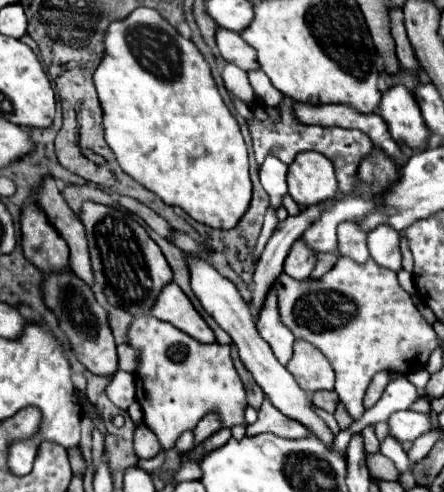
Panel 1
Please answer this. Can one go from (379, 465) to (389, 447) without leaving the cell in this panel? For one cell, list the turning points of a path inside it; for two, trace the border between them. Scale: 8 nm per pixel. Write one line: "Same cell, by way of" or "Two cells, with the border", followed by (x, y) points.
Two cells, with the border (380, 453), (383, 454), (383, 456), (390, 458), (397, 465), (398, 471), (400, 473)

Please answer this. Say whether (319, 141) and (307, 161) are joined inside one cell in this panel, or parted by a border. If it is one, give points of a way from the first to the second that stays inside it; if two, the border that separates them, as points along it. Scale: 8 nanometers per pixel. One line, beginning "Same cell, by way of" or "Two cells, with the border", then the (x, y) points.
Two cells, with the border (288, 165), (291, 165), (295, 161), (297, 154), (301, 152), (315, 151), (323, 154), (333, 163), (341, 194)

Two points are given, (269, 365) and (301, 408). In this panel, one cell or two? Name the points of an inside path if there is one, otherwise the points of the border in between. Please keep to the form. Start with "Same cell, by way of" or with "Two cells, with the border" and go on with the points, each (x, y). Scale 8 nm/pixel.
Same cell, by way of (282, 386)

